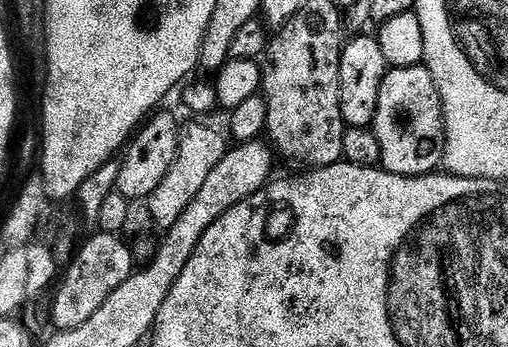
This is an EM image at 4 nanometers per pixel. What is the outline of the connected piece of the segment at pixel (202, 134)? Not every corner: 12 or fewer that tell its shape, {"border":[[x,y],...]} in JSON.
{"border":[[206,124],[181,125],[176,162],[144,201],[172,227],[225,158]]}

